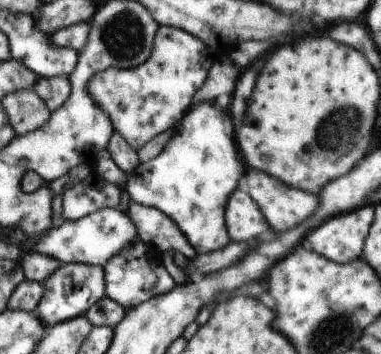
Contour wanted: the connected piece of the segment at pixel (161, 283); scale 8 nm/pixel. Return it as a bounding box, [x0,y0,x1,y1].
[104,239,175,309]

